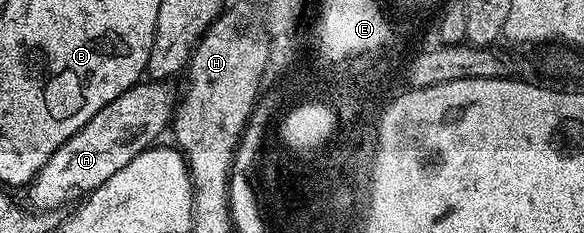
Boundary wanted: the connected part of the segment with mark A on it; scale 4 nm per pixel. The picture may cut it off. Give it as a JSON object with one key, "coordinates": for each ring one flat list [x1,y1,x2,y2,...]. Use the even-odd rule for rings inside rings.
{"coordinates":[[144,80,136,83,126,92,119,94,106,108,96,112,70,140,62,144,50,159,37,172,26,188,27,202,33,209,39,211,59,209,72,194,91,193,101,184,105,183,115,172,124,168,134,156,149,149,159,138,164,130,167,131,175,115,176,95,168,90,169,85,163,81]]}

